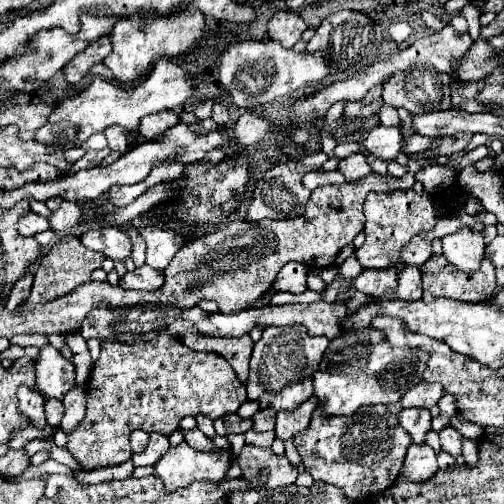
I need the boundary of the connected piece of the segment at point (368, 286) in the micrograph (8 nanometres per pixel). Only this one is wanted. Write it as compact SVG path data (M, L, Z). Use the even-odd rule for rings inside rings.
M365 269L355 279L355 289L369 295L371 299L395 299L397 271L371 271Z

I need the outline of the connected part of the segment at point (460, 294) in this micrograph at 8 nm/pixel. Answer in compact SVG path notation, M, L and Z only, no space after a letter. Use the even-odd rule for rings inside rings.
M443 255L431 257L421 265L423 273L423 301L435 297L453 297L459 301L487 301L497 283L495 267L489 261L481 263L481 269L475 273L457 271Z

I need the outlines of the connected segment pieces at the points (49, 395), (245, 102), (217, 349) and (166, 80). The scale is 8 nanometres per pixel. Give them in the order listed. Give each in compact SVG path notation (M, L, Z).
M51 345L41 349L37 359L37 387L45 399L59 399L75 387L75 365L65 361Z
M243 41L223 51L219 65L219 85L223 85L227 91L229 103L233 107L253 109L283 97L305 83L321 81L327 73L329 67L323 53L295 53L293 49L283 49L277 41Z
M187 331L183 335L183 343L195 351L205 351L205 353L219 353L223 355L231 367L235 369L237 377L245 383L247 381L247 371L249 371L249 357L253 349L253 341L249 335L241 339L221 339L221 337L207 337L199 335L197 331Z
M159 57L155 61L153 71L147 77L147 81L143 81L141 85L137 85L133 89L121 89L121 87L97 77L79 95L59 101L55 105L55 111L51 111L45 127L37 131L35 141L55 143L57 147L67 147L67 143L71 141L71 147L79 147L93 133L103 133L111 125L121 125L127 131L137 133L139 121L145 115L185 105L187 99L191 97L191 91L193 91L193 79L189 79L175 63L171 63L171 59Z

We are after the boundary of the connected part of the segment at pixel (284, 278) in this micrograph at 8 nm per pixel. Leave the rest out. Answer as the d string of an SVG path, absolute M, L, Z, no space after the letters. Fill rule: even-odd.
M287 263L275 283L273 283L273 289L275 291L289 291L289 293L303 293L307 289L307 267L303 267L303 263Z

